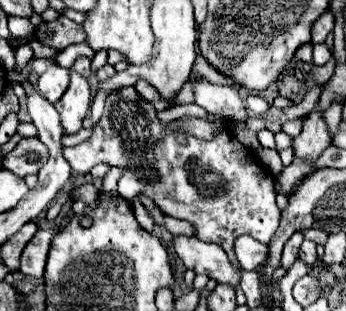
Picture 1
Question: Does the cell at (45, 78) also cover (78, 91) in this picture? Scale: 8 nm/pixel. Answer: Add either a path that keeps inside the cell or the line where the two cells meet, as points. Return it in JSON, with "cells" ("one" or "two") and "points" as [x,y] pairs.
{"cells":"two","points":[[54,104],[62,98],[62,95],[64,95],[64,93],[68,90],[68,87],[70,86],[70,69]]}

